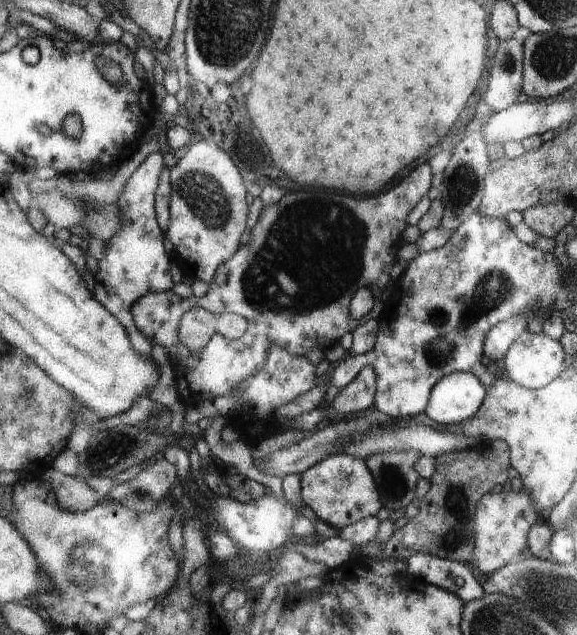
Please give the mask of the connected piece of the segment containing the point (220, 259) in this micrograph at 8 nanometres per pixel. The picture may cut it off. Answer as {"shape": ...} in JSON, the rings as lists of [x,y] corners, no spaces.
{"shape":[[[211,139],[194,140],[185,156],[170,169],[172,193],[170,198],[170,221],[165,237],[173,245],[186,267],[193,271],[195,279],[211,284],[221,265],[241,250],[241,237],[247,229],[247,189],[231,155],[217,147]]]}

